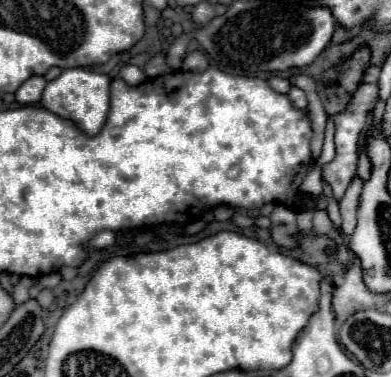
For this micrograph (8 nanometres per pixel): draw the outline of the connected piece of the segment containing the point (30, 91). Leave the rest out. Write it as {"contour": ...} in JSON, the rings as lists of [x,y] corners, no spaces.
{"contour":[[[38,75],[30,77],[16,91],[16,101],[22,103],[22,105],[34,105],[34,103],[40,101],[44,87],[46,87],[46,79],[44,77],[38,77]]]}

